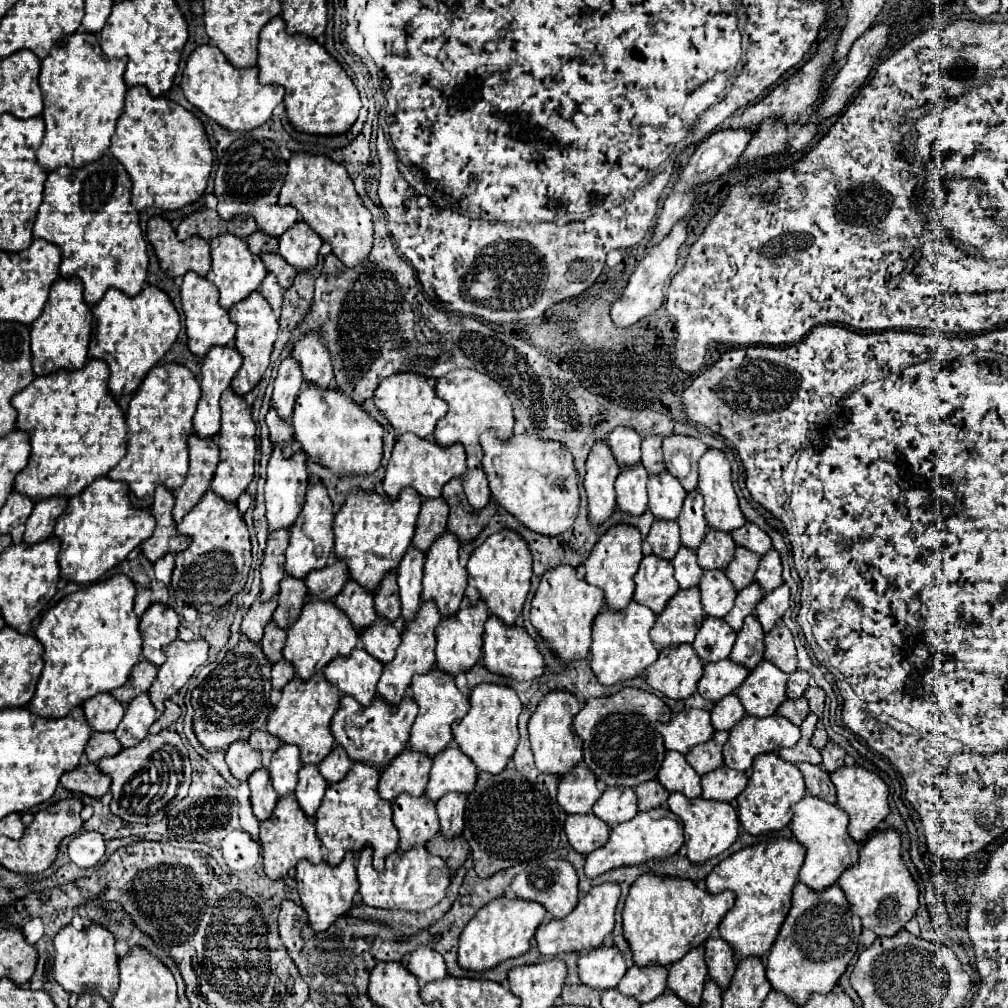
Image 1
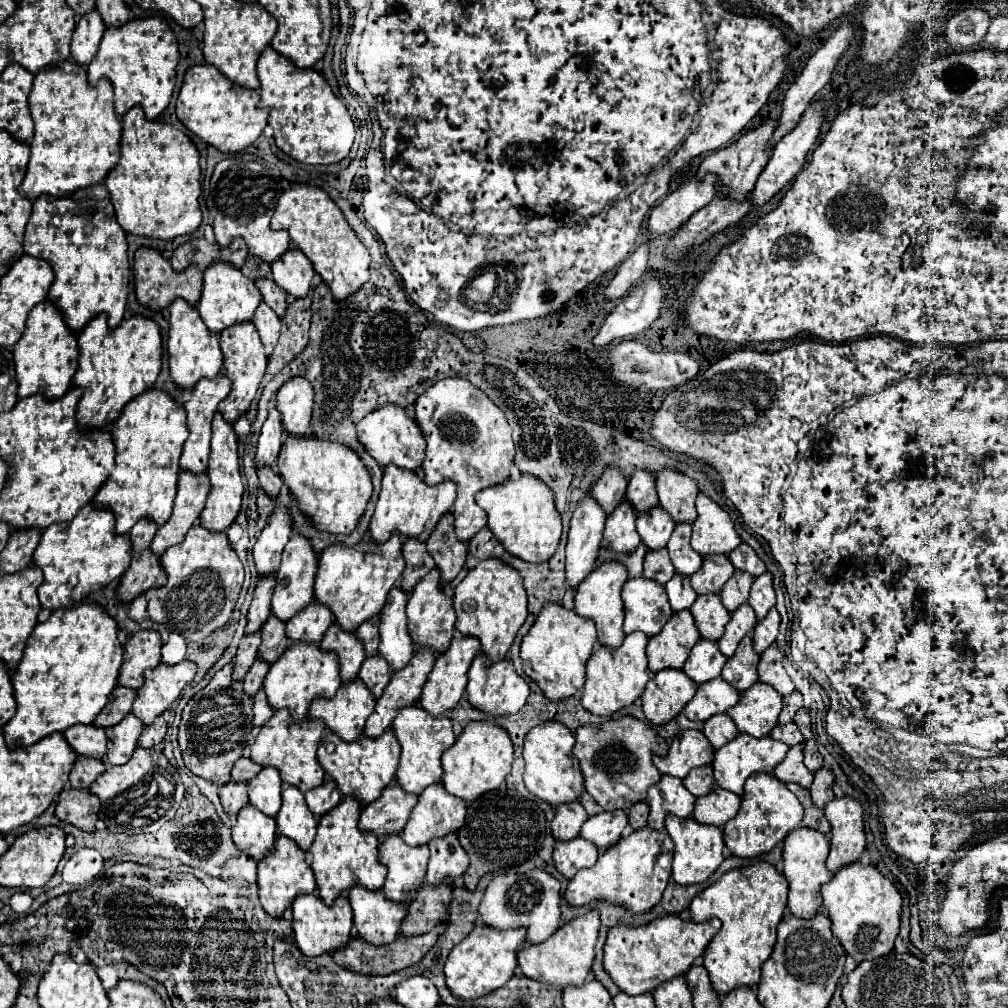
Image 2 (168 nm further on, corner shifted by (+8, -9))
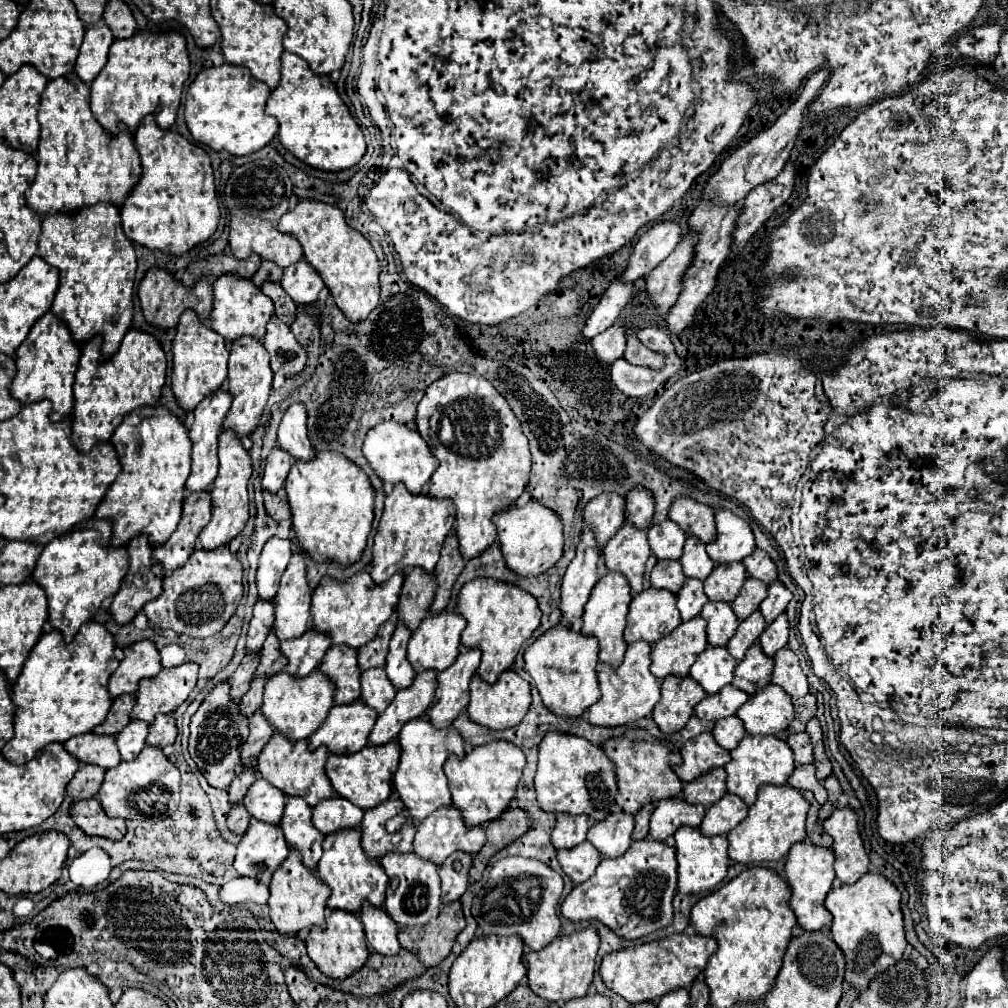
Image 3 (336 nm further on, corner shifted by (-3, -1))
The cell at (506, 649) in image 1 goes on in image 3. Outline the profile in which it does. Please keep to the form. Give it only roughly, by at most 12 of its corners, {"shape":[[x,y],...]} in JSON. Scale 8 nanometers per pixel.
{"shape":[[513,669],[497,683],[475,673],[469,717],[495,731],[517,725],[531,685]]}

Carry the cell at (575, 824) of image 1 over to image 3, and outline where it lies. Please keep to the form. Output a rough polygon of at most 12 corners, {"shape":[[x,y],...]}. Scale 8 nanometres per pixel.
{"shape":[[589,841],[559,849],[563,871],[579,885],[595,873],[601,853]]}

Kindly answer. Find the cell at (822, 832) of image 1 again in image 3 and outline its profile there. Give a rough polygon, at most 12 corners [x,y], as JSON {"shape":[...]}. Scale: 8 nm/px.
{"shape":[[791,847],[791,909],[807,931],[831,925],[833,849]]}

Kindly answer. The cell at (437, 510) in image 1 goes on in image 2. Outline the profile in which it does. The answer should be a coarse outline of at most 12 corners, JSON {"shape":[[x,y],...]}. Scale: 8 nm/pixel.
{"shape":[[426,543],[402,545],[406,569],[400,589],[410,593],[436,565]]}

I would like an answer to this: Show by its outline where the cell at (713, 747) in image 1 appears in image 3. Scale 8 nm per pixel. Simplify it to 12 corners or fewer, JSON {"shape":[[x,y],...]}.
{"shape":[[715,767],[685,783],[685,801],[705,807],[727,793],[725,769]]}

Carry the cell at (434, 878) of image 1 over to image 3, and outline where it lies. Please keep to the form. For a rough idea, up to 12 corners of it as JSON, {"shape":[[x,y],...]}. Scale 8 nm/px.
{"shape":[[367,901],[361,921],[373,951],[399,951],[399,925]]}

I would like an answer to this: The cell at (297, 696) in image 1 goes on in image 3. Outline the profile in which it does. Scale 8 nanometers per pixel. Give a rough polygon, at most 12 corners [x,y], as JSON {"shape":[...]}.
{"shape":[[275,731],[257,769],[287,795],[313,807],[333,787],[323,745]]}

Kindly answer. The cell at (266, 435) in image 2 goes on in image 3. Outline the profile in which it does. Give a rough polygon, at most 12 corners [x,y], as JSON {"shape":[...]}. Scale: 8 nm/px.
{"shape":[[275,445],[265,461],[263,489],[283,489],[291,457]]}

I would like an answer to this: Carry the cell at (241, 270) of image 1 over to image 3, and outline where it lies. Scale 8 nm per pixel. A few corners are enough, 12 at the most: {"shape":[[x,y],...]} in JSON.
{"shape":[[251,279],[213,283],[209,327],[235,341],[263,337],[271,299]]}

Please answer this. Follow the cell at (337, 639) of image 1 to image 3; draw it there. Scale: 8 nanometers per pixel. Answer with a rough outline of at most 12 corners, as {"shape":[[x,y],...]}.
{"shape":[[319,667],[267,679],[261,711],[293,741],[331,711],[335,681]]}

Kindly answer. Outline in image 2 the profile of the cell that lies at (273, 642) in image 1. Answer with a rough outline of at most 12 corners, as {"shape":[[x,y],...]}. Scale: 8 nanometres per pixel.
{"shape":[[256,661],[244,679],[244,693],[254,697],[270,665]]}

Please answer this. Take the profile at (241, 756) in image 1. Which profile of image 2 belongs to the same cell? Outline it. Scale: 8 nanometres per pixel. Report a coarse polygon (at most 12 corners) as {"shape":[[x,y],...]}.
{"shape":[[230,781],[220,787],[228,817],[248,805],[248,785]]}

